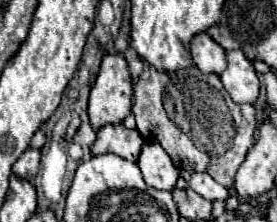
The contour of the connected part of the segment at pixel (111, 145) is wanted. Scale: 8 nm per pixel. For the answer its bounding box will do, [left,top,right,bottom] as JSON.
[90,124,144,162]

